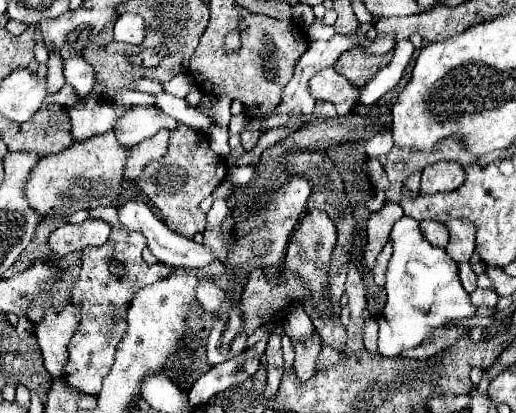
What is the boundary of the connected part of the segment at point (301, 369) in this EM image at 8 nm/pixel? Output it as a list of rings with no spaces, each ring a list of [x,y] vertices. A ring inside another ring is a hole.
[[[313,335],[313,339],[307,343],[295,343],[295,365],[293,365],[293,369],[295,369],[297,379],[301,383],[305,383],[315,373],[315,361],[317,361],[319,351],[321,351],[319,335]]]

